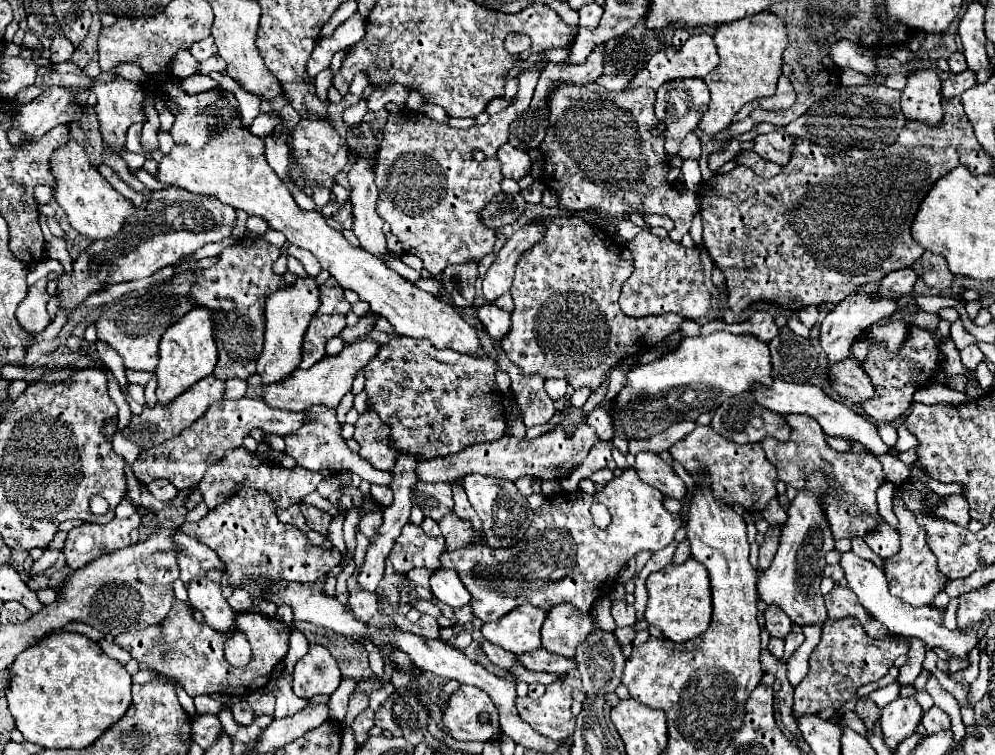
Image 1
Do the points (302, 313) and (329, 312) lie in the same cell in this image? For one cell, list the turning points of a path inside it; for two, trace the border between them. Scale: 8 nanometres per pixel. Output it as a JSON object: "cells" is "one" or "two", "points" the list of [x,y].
{"cells":"two","points":[[299,368],[300,363],[303,359],[302,355],[304,335],[307,333],[312,317],[316,314],[316,311],[319,309],[320,306],[319,287]]}

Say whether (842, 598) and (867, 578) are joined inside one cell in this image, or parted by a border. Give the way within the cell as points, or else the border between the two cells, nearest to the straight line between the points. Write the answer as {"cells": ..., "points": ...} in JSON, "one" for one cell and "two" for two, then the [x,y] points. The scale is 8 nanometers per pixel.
{"cells":"two","points":[[848,587],[858,597],[860,605],[863,605],[864,609],[867,609],[868,613],[892,635]]}

